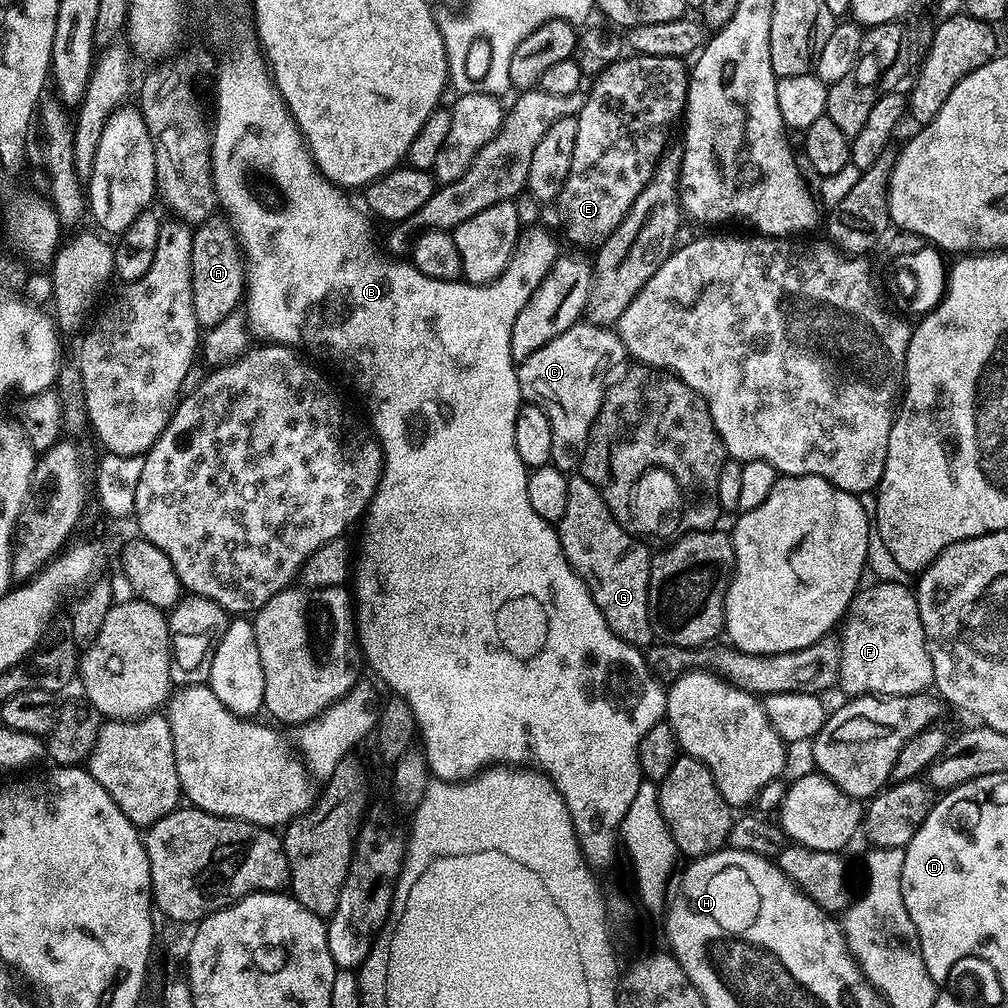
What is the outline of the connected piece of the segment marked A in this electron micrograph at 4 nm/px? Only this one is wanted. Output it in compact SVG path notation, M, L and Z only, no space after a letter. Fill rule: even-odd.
M220 214L195 225L192 234L192 297L201 329L218 326L241 307L246 296L246 259L233 224Z

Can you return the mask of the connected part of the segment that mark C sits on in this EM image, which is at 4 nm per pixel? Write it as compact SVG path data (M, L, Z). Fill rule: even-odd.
M577 322L558 338L546 342L542 350L534 350L530 358L519 361L516 369L520 395L538 406L550 418L551 467L572 474L579 469L580 460L590 438L590 430L604 401L608 368L625 359L624 344L619 331L603 324Z

